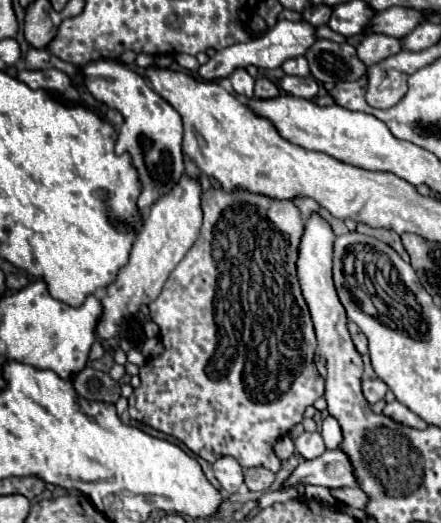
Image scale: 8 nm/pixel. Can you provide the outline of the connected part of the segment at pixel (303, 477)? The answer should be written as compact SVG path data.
M335 449L325 451L321 457L311 461L301 459L295 471L283 483L283 487L299 487L299 485L321 485L327 489L337 489L345 485L355 487L357 483L347 455L341 449Z

